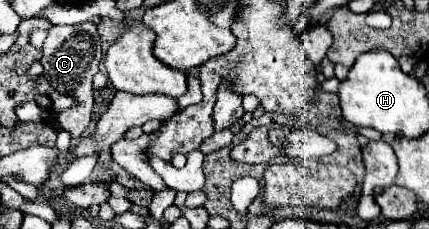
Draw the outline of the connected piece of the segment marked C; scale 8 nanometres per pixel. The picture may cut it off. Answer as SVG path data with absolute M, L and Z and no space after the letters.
M82 22L76 26L52 26L48 30L48 38L44 40L44 56L42 56L42 66L44 66L44 78L52 84L54 90L74 96L78 100L78 106L72 106L70 110L64 110L58 114L58 122L70 136L82 138L84 132L88 130L92 122L92 76L98 72L98 64L102 60L102 46L100 46L100 36L98 30L92 22Z

